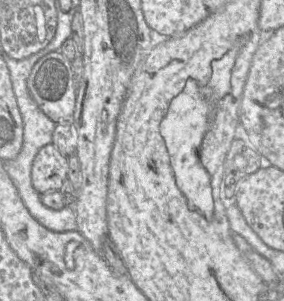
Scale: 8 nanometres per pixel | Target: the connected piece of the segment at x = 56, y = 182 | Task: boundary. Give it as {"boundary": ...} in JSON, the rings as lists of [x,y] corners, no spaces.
{"boundary":[[[48,144],[39,150],[33,160],[32,186],[40,194],[59,191],[68,178],[68,170],[68,157],[62,155],[53,144]]]}

